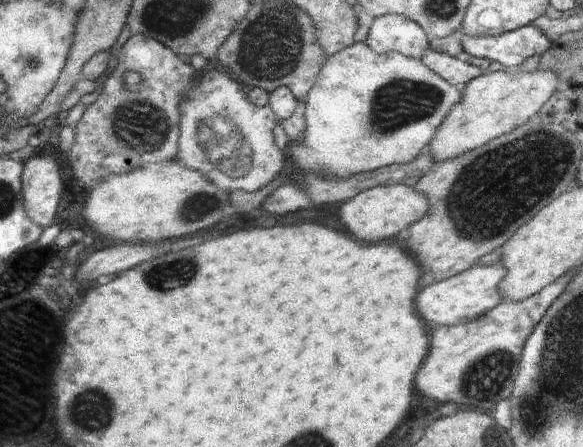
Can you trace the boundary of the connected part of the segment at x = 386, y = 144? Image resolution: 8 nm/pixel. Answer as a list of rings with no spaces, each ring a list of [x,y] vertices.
[[[354,43],[326,58],[316,83],[308,91],[304,143],[290,142],[286,157],[292,159],[295,172],[299,169],[307,174],[322,171],[328,179],[340,181],[382,166],[411,163],[432,143],[452,107],[460,103],[462,88],[441,79],[418,59],[396,52],[376,54],[366,43]]]

